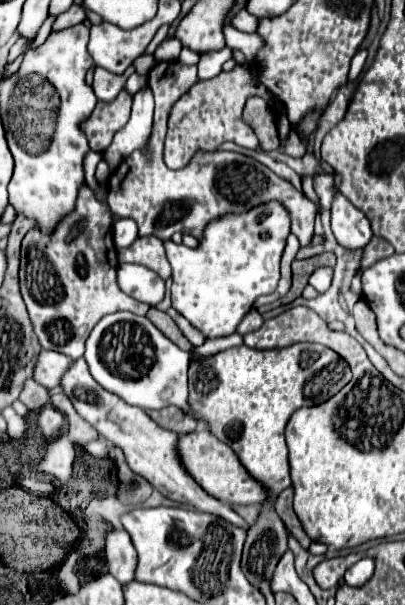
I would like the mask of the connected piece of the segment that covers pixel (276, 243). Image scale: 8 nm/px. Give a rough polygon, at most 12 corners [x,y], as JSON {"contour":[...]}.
{"contour":[[278,202],[164,242],[172,306],[230,336],[272,294],[290,234]]}

